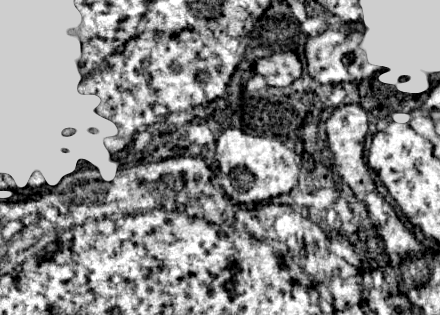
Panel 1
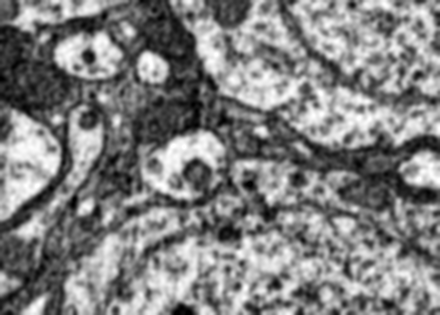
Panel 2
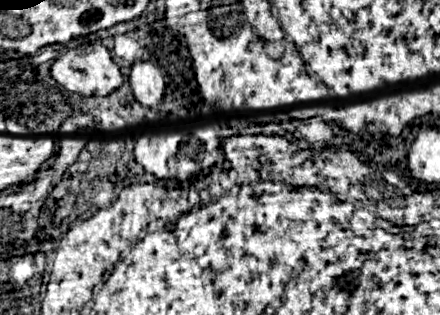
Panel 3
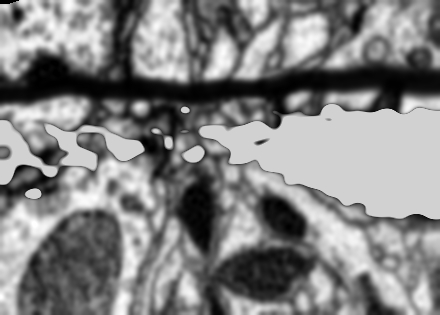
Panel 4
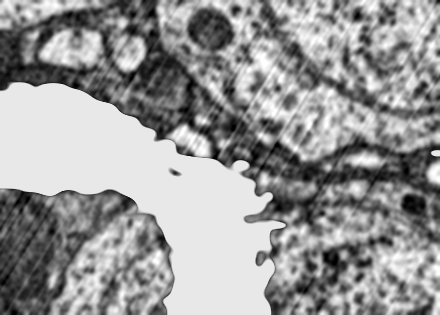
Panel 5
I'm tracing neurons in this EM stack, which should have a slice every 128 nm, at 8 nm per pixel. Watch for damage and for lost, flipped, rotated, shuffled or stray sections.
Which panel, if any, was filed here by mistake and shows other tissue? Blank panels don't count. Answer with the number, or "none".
4

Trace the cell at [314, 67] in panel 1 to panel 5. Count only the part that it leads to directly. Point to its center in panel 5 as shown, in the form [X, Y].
[75, 49]

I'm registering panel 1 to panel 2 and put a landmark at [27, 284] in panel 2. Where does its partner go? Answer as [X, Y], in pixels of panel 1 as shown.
[412, 284]

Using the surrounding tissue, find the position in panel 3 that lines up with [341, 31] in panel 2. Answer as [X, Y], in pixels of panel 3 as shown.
[343, 47]

